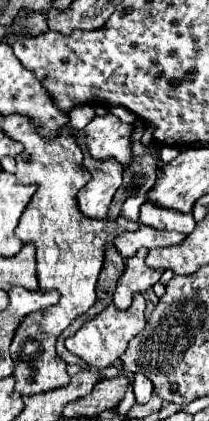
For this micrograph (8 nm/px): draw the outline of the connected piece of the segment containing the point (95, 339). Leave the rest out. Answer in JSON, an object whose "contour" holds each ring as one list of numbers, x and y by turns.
{"contour":[[134,294,134,302,128,310,116,310,114,304,106,306,96,318,88,320,74,336,66,338,66,342,64,342,66,350,70,350,72,354,82,358,92,368,114,366,118,362,120,354,128,348,130,338,134,338,146,326,144,308,146,308,146,300,142,298,142,294]]}

